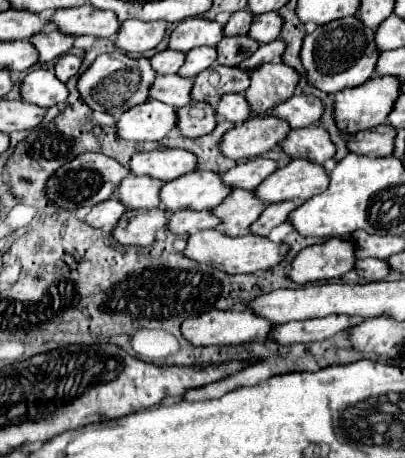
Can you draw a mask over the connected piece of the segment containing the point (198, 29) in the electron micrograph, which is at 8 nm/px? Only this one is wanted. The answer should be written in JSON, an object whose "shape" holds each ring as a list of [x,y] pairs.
{"shape":[[[190,17],[178,23],[178,27],[170,35],[170,49],[190,51],[194,47],[214,47],[224,37],[224,25],[218,21],[210,21],[204,17]]]}

